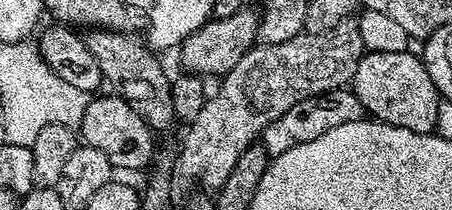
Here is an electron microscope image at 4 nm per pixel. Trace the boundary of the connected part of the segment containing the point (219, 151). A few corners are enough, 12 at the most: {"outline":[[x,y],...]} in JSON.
{"outline":[[357,19],[261,43],[206,98],[178,184],[221,190],[291,105],[344,88]]}

